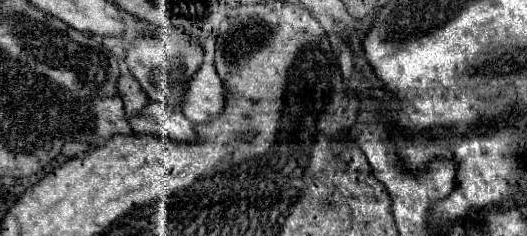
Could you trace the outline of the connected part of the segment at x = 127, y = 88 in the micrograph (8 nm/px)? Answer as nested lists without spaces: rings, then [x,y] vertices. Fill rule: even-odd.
[[[120,77],[118,91],[120,91],[118,95],[124,101],[124,109],[126,109],[126,115],[128,117],[140,115],[142,109],[150,103],[148,97],[146,97],[146,93],[140,89],[138,81],[134,81],[134,77]]]

